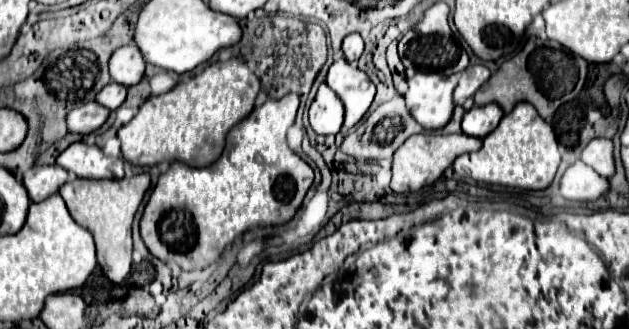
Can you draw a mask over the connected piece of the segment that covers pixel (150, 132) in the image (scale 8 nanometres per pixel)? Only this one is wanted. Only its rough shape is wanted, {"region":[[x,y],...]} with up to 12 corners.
{"region":[[235,58],[145,100],[119,128],[135,166],[221,156],[261,80]]}

